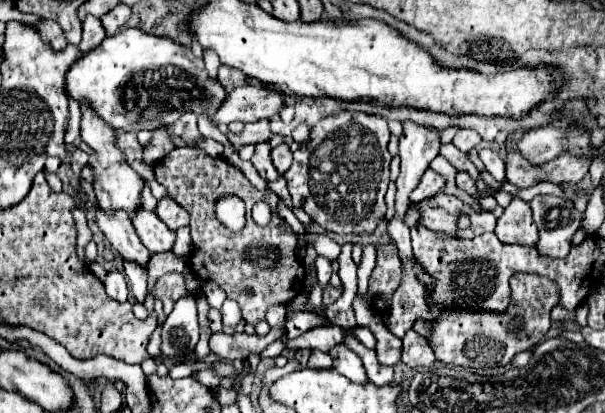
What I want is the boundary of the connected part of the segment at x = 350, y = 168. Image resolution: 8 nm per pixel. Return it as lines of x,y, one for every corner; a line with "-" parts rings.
341,110
321,118
311,128
311,140
293,152
293,164
283,174
293,206
301,206
313,222
331,232
373,232
385,218
385,192
389,186
387,120
377,114

